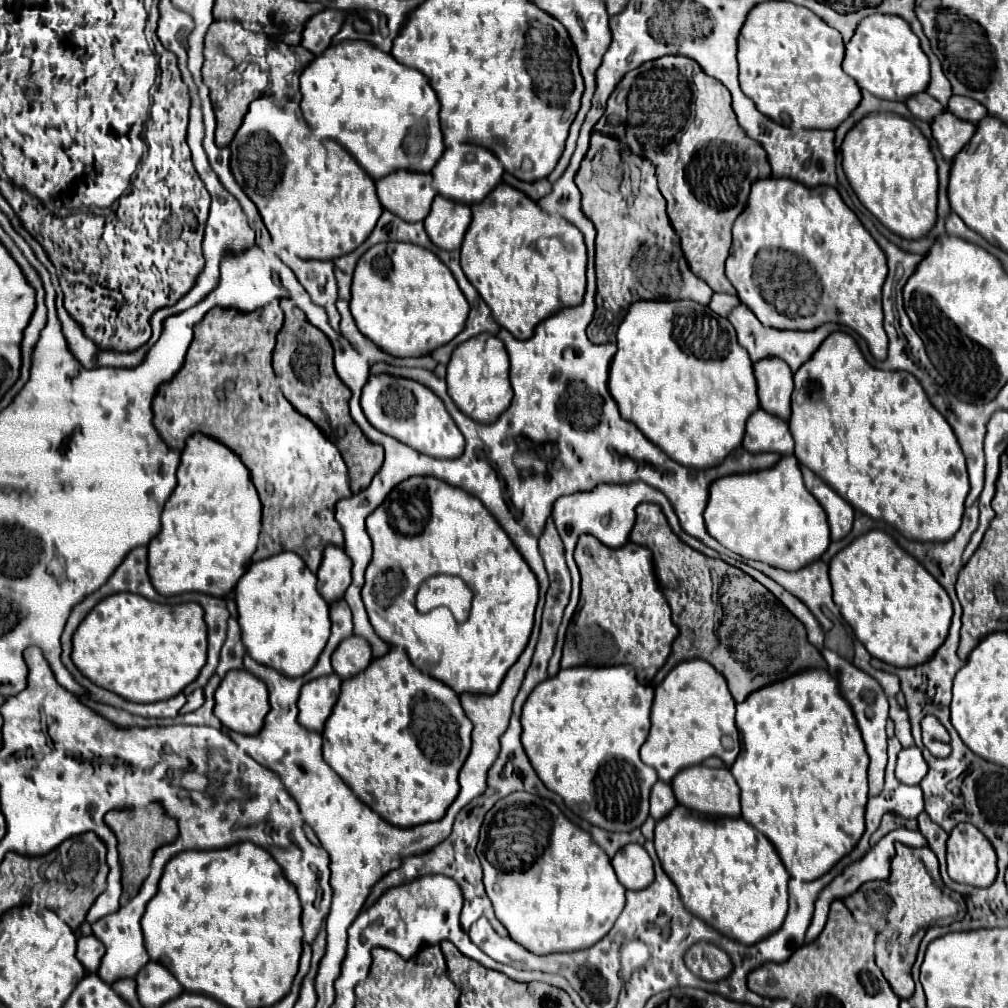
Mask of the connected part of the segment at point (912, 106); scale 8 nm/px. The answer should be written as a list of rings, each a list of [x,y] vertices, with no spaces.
[[[919,93],[915,97],[909,97],[907,107],[917,119],[921,119],[925,123],[931,123],[937,115],[941,115],[945,111],[945,107],[937,99],[933,99],[929,93]]]

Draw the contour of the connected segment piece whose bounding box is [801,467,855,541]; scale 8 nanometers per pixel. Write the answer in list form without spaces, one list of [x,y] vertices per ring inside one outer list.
[[[801,467],[801,471],[803,471],[807,491],[819,501],[819,505],[827,513],[831,539],[833,541],[843,539],[853,529],[853,517],[855,517],[853,507],[843,497],[839,497],[831,487],[827,487],[813,471],[809,471],[807,467]]]

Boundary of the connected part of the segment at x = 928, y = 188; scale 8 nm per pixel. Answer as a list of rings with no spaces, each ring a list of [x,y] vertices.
[[[871,113],[861,119],[841,145],[843,171],[859,197],[859,201],[895,235],[915,241],[925,237],[937,221],[937,165],[929,149],[929,141],[907,119],[895,113]]]

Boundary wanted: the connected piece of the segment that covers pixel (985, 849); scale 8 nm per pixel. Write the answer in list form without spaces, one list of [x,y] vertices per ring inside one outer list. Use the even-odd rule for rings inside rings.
[[[959,823],[947,841],[949,877],[963,885],[989,887],[997,875],[997,857],[987,837],[971,823]]]

